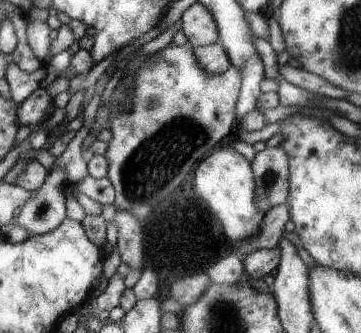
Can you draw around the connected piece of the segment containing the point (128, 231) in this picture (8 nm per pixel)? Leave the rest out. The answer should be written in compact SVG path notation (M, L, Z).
M116 209L115 223L118 226L116 252L121 261L126 263L131 271L143 271L145 265L145 249L143 249L143 224L127 211Z

